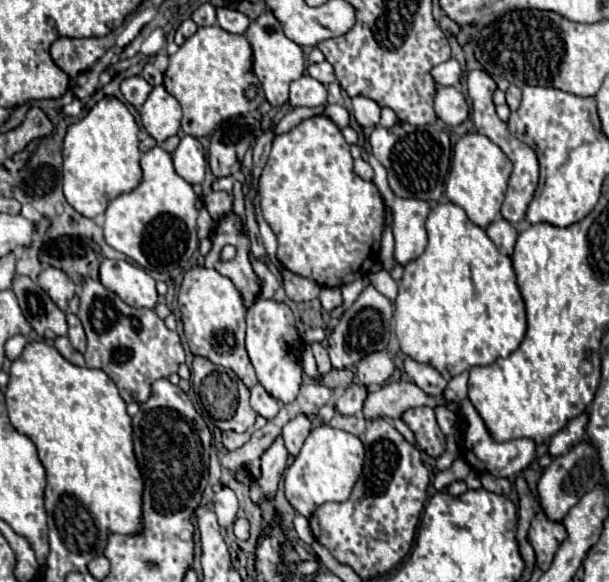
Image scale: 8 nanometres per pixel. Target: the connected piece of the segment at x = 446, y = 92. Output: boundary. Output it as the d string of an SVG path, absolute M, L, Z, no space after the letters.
M438 87L434 111L448 127L458 127L468 119L468 103L456 87Z

